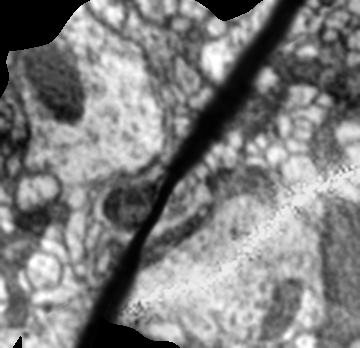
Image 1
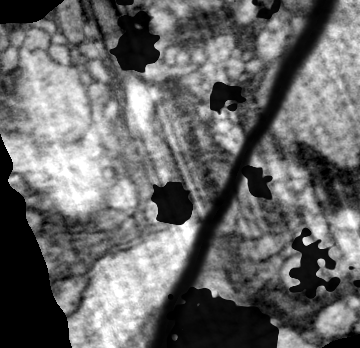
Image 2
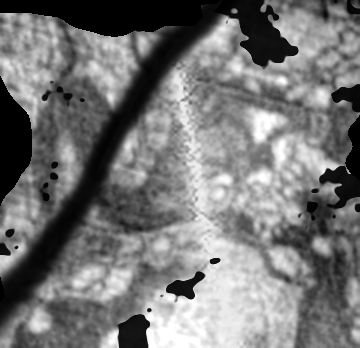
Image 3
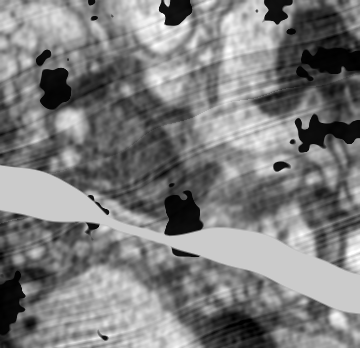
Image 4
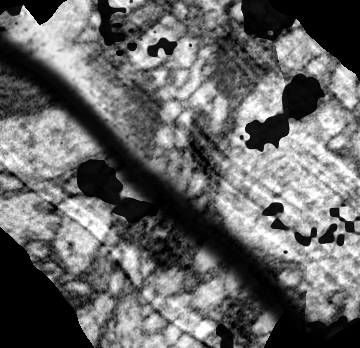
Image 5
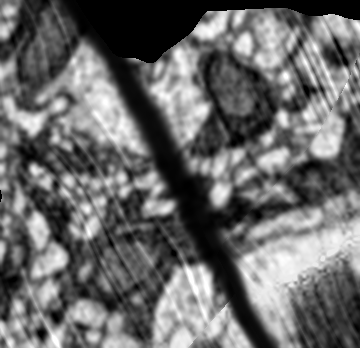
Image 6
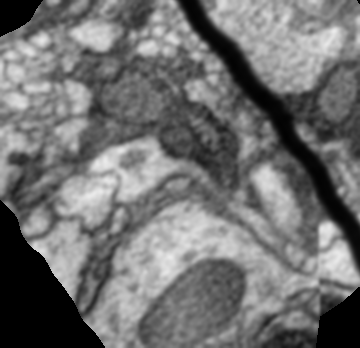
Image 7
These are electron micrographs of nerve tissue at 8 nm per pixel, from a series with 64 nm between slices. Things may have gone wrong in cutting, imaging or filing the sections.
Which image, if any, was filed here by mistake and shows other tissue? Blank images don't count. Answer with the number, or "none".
none

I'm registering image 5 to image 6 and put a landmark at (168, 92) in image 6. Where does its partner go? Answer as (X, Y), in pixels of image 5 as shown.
(304, 147)

